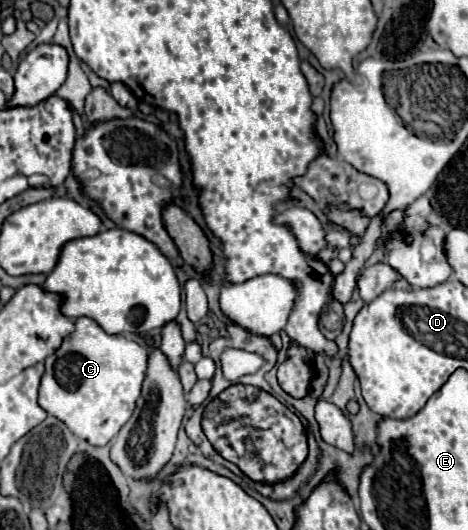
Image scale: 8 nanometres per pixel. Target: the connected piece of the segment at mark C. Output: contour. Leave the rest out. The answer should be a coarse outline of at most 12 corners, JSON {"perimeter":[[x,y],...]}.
{"perimeter":[[90,317],[46,357],[38,405],[106,445],[148,351]]}

